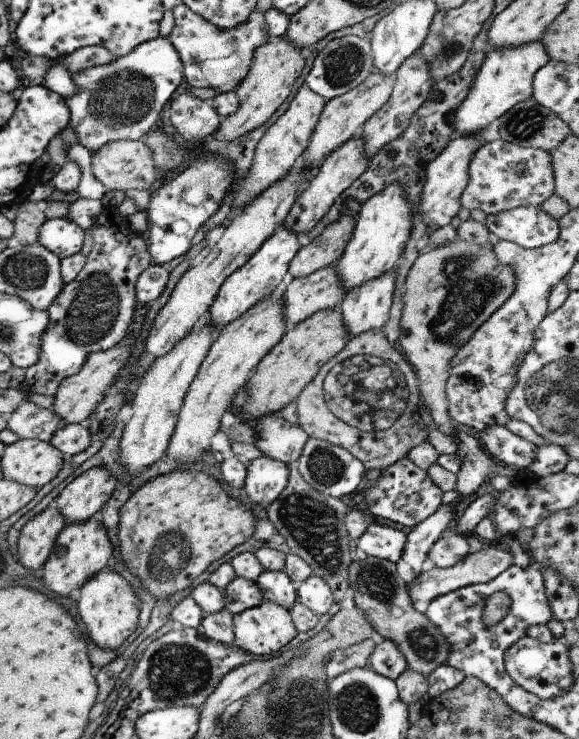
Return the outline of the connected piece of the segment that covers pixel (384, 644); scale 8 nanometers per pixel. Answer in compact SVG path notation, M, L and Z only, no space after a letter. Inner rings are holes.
M376 639L377 643L369 654L367 667L375 674L395 680L407 668L407 662L393 640Z

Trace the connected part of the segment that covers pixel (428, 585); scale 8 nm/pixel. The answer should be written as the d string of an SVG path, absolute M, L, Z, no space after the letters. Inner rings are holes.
M483 546L482 549L469 553L459 559L453 566L447 568L437 568L427 566L421 574L406 584L407 596L411 600L411 604L419 604L419 602L429 601L439 595L447 594L456 588L467 585L486 583L493 580L500 572L507 569L512 564L511 554L502 546Z

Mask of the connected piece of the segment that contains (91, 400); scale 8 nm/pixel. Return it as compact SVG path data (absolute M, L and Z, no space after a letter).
M115 345L105 351L89 354L83 362L79 372L68 376L60 382L57 392L53 395L53 404L50 410L62 421L63 424L84 422L95 410L97 404L103 400L103 392L113 384L115 378L119 378L119 370L125 363L132 361L131 350L133 346Z

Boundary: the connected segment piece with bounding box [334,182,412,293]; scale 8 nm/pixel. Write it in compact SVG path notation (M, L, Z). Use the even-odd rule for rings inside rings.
M397 182L385 186L381 192L369 196L359 205L358 218L351 238L347 241L343 254L334 263L341 289L351 290L367 280L373 280L389 270L394 270L395 260L401 256L411 231L411 209L407 196Z

